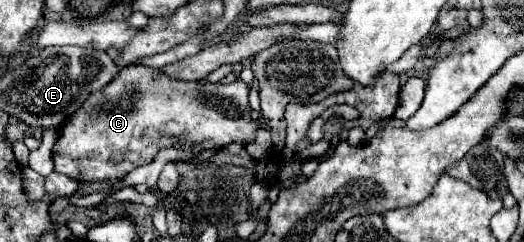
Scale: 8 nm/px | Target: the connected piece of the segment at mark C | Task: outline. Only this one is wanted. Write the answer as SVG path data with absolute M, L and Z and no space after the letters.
M129 66L125 68L109 86L105 86L99 92L93 92L87 102L63 124L61 138L53 146L53 162L55 172L69 174L77 182L91 182L101 180L104 182L116 182L131 172L131 168L137 168L141 164L147 164L153 160L153 156L161 148L183 148L183 150L207 150L207 148L219 148L227 146L231 142L251 142L255 124L249 116L249 86L245 86L241 80L235 80L233 84L199 84L199 82L175 82L171 78L165 78L153 68L145 66Z

